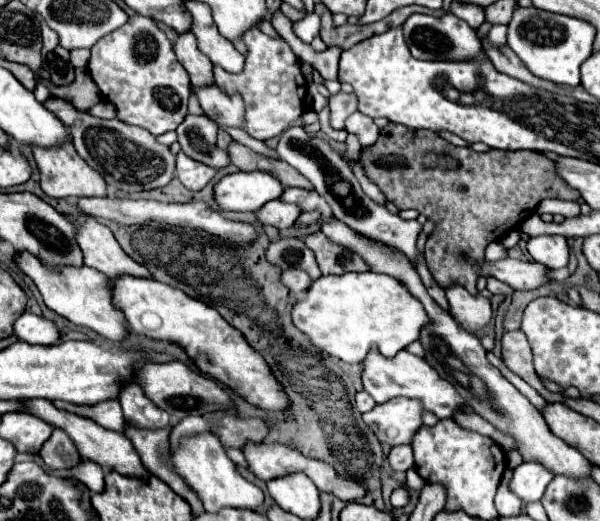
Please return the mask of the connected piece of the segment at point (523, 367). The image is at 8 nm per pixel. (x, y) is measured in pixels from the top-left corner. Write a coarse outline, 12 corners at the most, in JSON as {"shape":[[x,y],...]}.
{"shape":[[522,331],[504,333],[502,361],[554,403],[580,398],[575,387],[564,395],[544,389],[534,365],[532,349]]}

